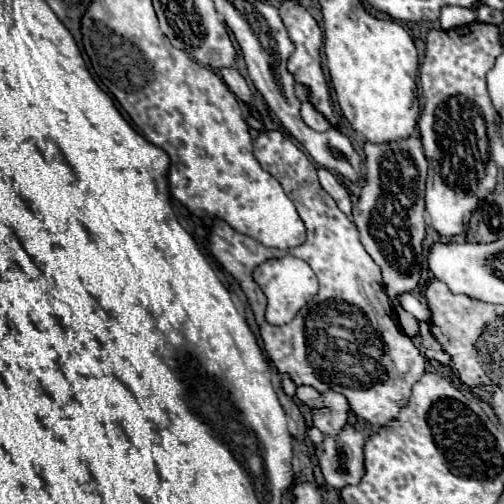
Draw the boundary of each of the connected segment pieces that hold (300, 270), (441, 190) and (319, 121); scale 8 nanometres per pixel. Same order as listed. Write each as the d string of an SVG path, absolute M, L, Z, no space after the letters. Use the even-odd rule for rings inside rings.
M283 256L279 260L267 260L261 266L253 270L253 280L259 284L263 294L267 296L267 312L265 320L275 326L283 326L291 322L297 314L297 310L309 302L317 294L317 278L307 262L295 258L295 256Z
M473 22L451 30L429 30L427 34L427 54L419 70L419 82L423 90L423 112L417 124L419 124L423 154L427 156L429 162L427 192L425 192L429 226L435 232L439 232L439 236L445 238L463 234L473 212L485 202L485 198L495 190L497 184L497 166L491 160L497 112L491 104L485 76L493 68L493 62L501 52L503 52L501 34L499 28L493 24Z
M303 102L303 106L301 106L301 118L303 118L303 122L309 128L319 130L319 132L325 132L325 130L331 128L331 124L327 122L327 118L319 110L315 110L315 106L311 102Z

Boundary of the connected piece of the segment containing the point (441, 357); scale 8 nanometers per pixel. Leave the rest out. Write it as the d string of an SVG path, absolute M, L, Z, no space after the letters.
M429 340L429 342L421 342L423 344L423 348L427 350L427 354L431 356L431 358L435 358L439 364L451 364L451 356L435 342L435 340Z

